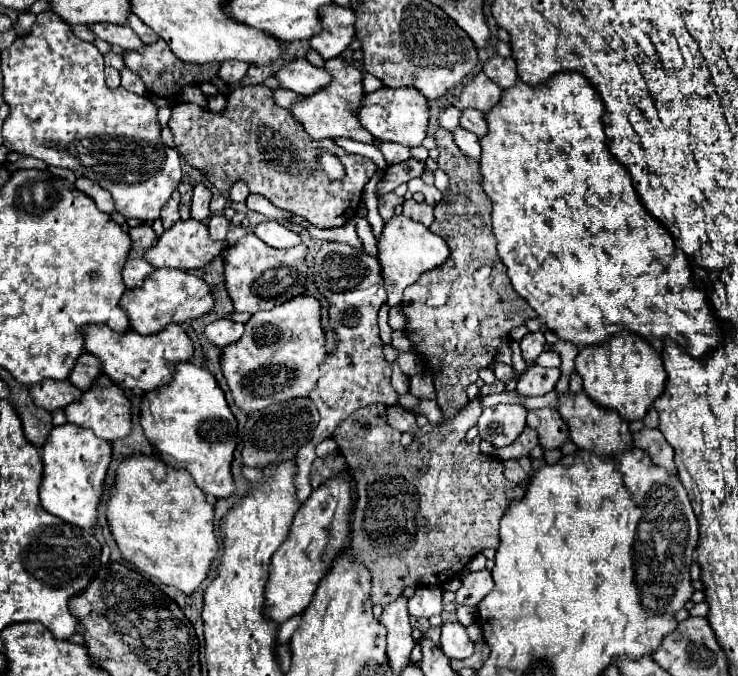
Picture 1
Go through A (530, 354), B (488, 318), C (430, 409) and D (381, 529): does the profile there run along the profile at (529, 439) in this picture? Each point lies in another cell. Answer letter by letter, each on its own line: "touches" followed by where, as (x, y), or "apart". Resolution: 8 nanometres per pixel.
A: apart
B: apart
C: apart
D: touches (499, 457)

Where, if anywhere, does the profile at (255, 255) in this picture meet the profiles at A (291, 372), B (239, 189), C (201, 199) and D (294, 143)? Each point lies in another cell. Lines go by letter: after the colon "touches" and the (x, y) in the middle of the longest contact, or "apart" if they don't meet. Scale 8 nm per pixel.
A: touches (278, 304)
B: apart
C: apart
D: apart

